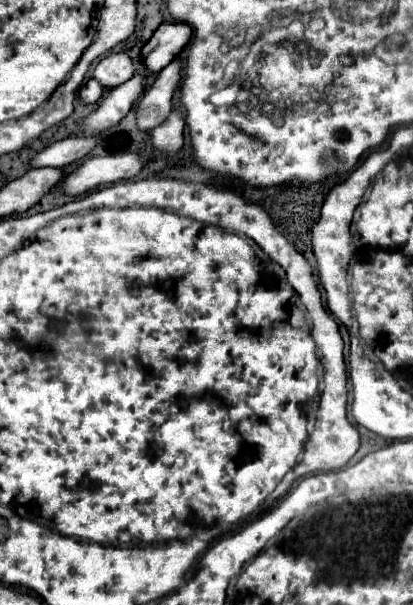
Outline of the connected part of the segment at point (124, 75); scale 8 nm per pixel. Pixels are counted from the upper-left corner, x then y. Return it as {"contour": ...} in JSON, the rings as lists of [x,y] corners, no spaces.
{"contour":[[[118,52],[102,58],[98,66],[94,68],[94,78],[104,86],[104,88],[116,88],[130,80],[134,74],[132,60],[128,54]]]}

